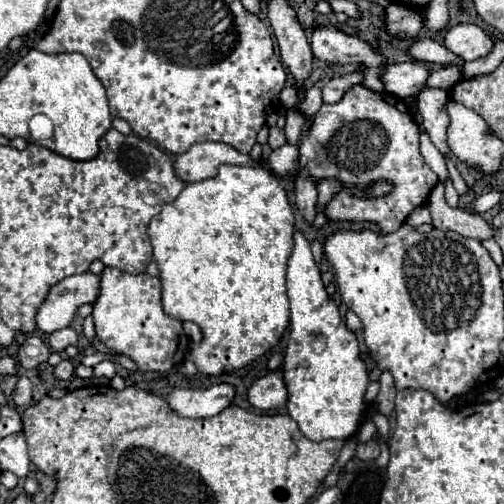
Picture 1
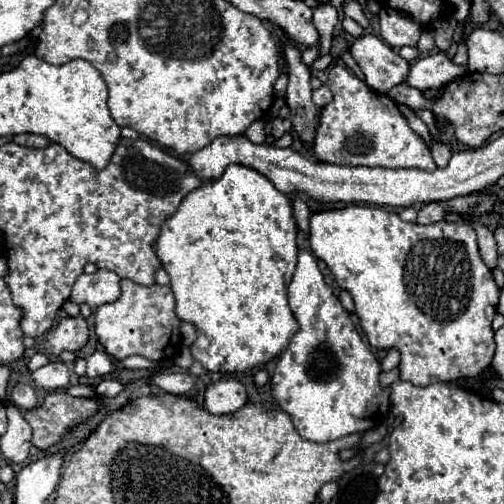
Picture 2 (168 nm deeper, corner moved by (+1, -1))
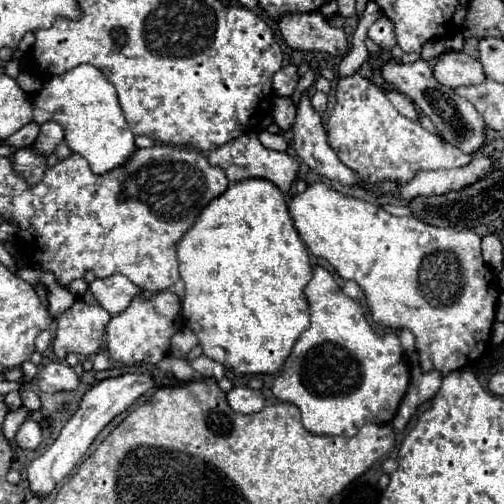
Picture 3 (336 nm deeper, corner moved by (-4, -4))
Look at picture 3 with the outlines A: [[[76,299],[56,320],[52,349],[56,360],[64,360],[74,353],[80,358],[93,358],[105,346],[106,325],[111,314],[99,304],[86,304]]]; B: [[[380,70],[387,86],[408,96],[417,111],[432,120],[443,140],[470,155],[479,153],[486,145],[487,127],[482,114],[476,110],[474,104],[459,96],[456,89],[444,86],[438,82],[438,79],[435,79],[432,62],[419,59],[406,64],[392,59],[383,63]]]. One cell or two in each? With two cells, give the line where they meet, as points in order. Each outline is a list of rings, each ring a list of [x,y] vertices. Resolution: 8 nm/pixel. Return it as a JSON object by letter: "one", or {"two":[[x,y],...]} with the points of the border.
{"A":"one","B":"one"}

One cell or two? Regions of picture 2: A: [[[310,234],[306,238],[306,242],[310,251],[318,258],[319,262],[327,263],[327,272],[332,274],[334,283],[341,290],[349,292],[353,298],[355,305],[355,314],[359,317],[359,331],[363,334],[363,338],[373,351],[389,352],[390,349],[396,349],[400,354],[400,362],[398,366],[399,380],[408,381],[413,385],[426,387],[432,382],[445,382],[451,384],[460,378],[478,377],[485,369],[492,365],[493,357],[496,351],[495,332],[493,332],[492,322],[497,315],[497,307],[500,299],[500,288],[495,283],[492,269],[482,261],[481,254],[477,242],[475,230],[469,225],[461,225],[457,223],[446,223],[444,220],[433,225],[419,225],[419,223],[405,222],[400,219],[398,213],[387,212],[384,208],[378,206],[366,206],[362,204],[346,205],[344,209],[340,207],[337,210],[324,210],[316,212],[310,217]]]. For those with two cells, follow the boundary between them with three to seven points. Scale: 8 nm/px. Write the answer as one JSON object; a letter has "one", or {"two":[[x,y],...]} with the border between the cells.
{"A":"one"}

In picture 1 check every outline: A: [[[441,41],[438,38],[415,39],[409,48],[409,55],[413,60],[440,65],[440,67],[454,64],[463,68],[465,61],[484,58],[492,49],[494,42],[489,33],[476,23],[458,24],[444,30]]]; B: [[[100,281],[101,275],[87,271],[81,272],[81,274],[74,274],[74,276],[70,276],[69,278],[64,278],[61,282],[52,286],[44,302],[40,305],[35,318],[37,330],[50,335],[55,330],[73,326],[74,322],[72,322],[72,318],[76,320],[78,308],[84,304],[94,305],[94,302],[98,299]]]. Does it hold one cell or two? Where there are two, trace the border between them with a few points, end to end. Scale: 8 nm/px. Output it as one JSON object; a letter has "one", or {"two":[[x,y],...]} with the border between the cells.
{"A":{"two":[[441,40],[453,53],[465,60]]},"B":"one"}

